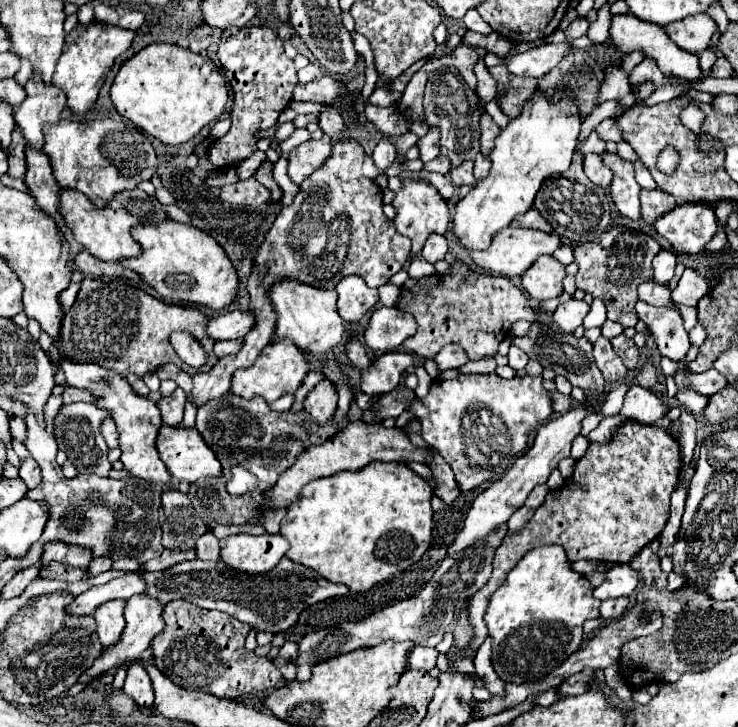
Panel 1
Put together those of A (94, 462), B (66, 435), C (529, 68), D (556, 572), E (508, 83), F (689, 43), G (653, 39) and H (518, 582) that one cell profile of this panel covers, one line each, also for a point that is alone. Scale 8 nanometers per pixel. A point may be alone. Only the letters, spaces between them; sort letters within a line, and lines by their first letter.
A B
C
D H
E
F
G

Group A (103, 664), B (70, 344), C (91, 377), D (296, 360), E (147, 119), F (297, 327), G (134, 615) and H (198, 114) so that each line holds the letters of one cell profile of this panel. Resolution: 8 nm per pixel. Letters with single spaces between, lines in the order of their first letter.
A G
B
C
D
E H
F

